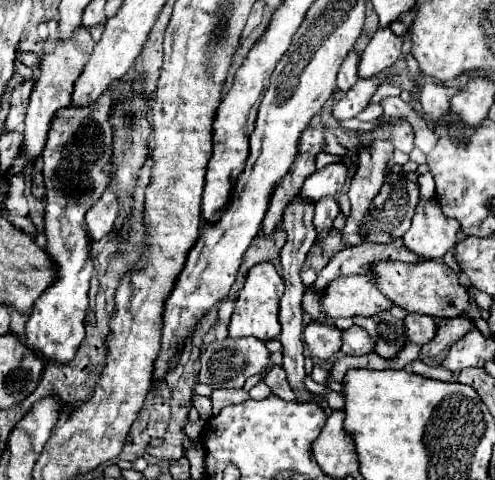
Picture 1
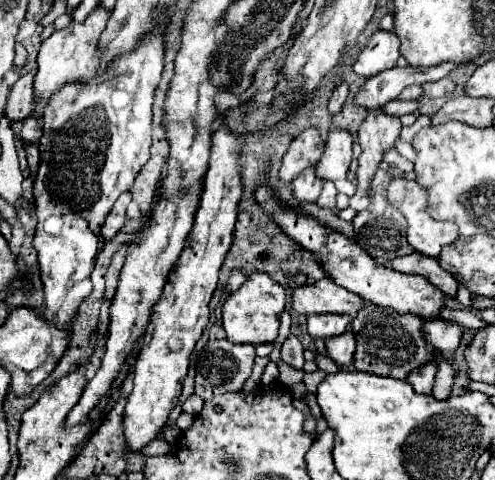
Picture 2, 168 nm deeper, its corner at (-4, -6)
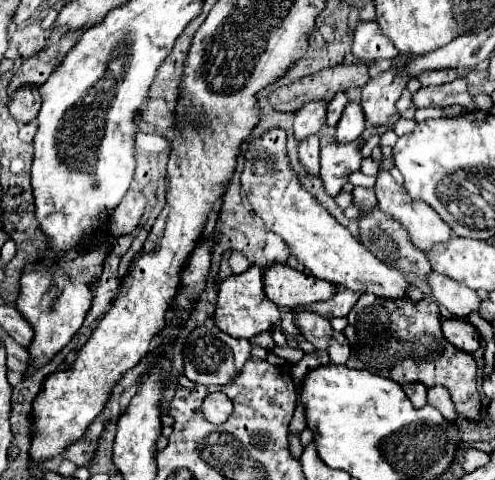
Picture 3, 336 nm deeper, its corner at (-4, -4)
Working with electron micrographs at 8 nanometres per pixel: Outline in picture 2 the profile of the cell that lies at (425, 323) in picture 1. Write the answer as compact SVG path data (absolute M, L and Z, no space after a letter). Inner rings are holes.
M429 320L423 328L425 340L431 342L437 350L445 354L453 354L461 342L463 328L457 322L445 322L445 320Z

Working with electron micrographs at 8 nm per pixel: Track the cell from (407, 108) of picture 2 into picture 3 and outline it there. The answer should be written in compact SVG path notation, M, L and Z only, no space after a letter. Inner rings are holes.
M457 78L451 84L445 86L427 86L427 88L419 88L413 94L413 104L415 108L447 108L453 104L461 104L465 106L469 112L477 110L473 98L467 92L467 82L465 78Z

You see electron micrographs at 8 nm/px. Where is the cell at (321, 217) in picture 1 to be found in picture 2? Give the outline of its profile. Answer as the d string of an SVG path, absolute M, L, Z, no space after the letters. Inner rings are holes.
M325 182L321 196L317 198L317 204L325 206L325 208L335 208L335 196L337 196L337 190L335 190L333 182Z

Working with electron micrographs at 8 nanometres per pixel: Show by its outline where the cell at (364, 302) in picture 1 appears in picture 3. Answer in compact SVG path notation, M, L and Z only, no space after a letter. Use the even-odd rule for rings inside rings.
M271 264L265 270L265 294L277 306L301 308L313 302L331 300L335 292L331 282L297 272L289 264Z

